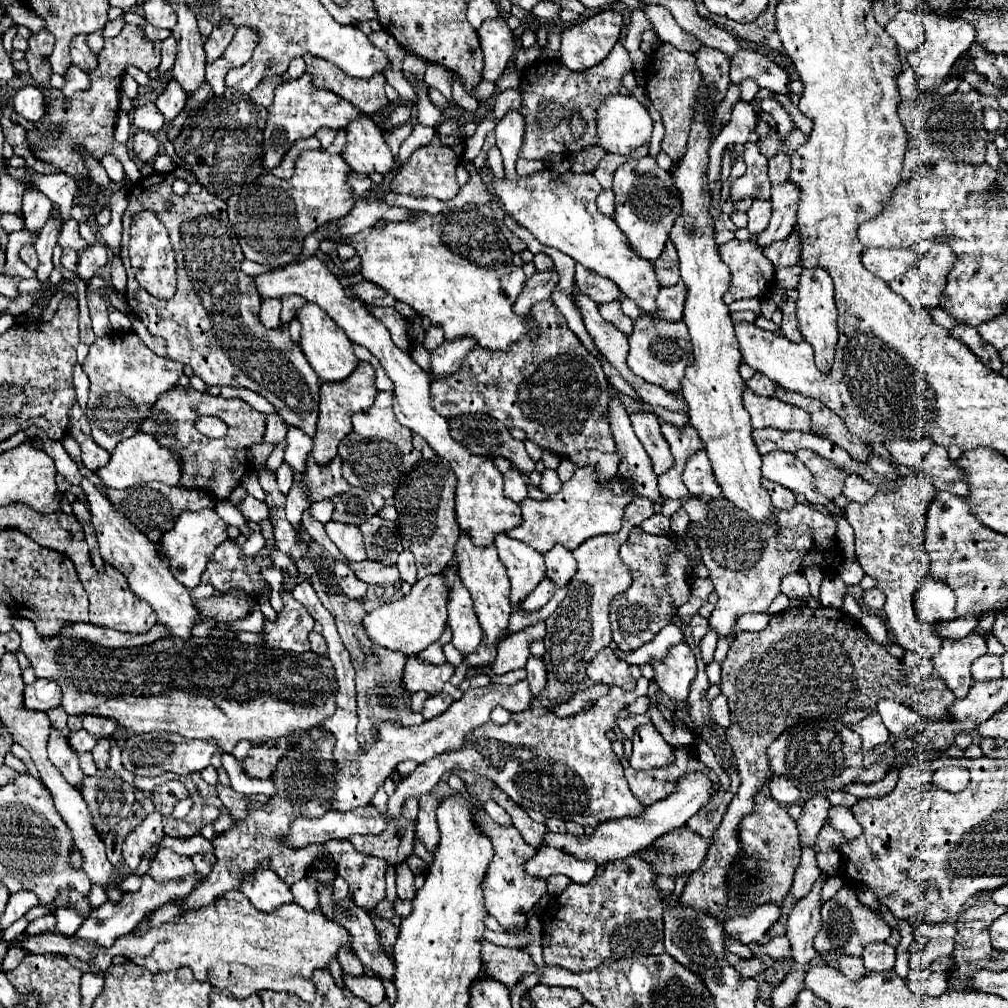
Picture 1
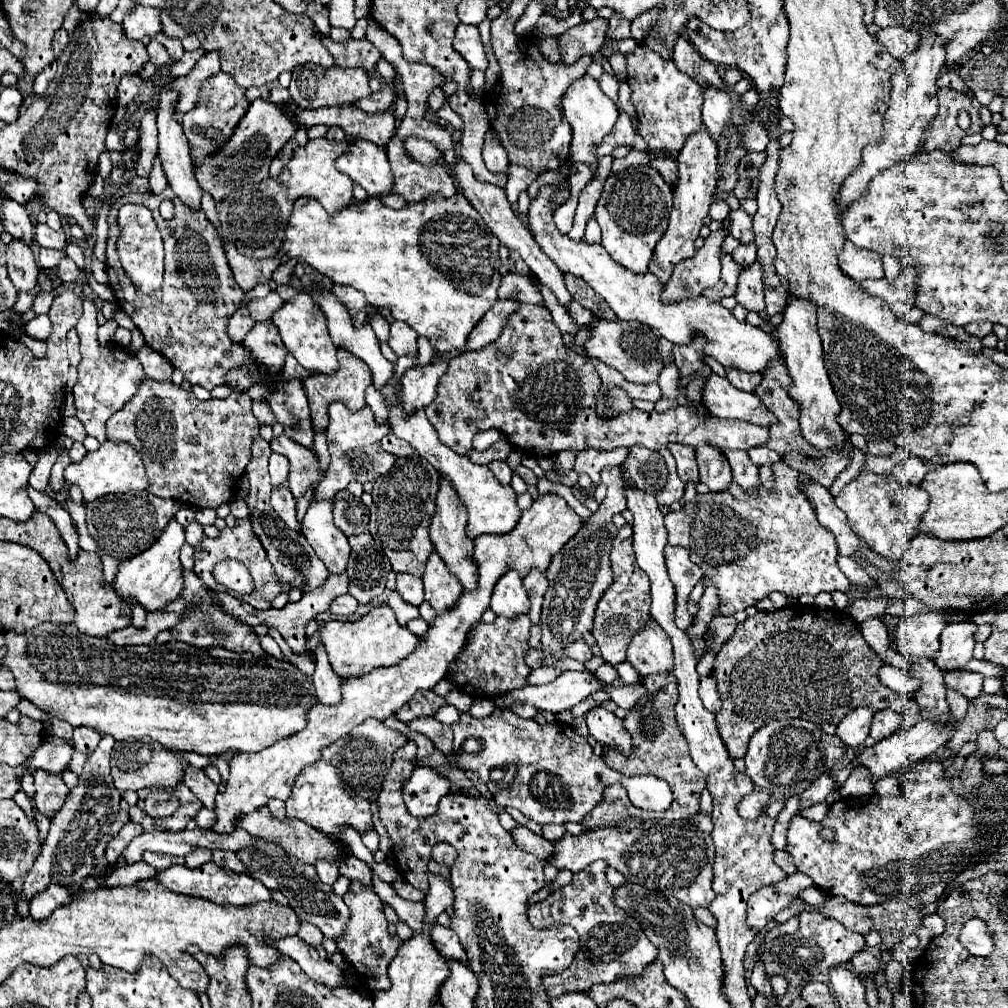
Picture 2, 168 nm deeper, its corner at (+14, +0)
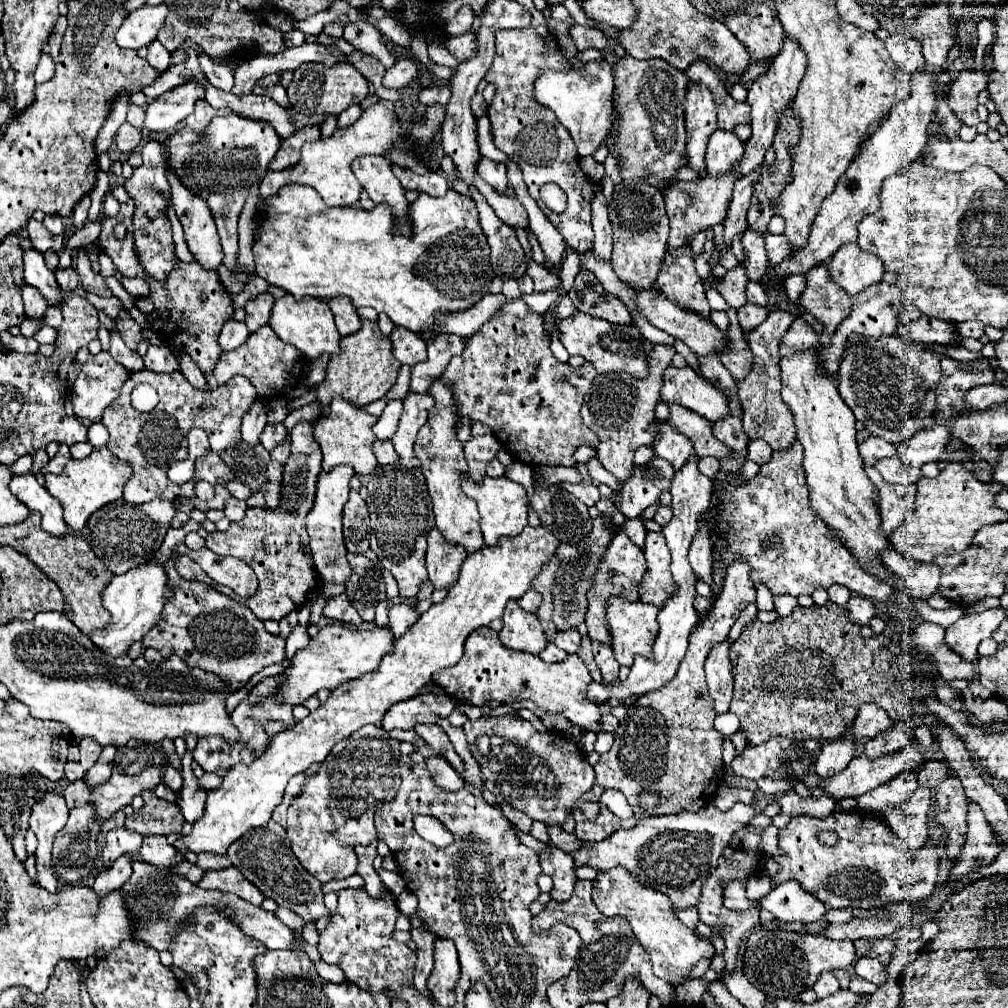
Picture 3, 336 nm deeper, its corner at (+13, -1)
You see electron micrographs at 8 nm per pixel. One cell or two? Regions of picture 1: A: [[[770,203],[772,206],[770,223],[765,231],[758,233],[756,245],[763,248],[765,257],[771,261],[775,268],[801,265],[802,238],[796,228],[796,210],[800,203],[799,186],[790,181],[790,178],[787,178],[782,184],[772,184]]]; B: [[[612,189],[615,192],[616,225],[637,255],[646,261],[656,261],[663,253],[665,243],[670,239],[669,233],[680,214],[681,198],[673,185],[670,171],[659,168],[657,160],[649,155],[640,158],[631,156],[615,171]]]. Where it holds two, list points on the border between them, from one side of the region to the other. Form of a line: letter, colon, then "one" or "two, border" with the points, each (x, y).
A: two, border (795, 228), (783, 238), (770, 242), (763, 248)
B: one

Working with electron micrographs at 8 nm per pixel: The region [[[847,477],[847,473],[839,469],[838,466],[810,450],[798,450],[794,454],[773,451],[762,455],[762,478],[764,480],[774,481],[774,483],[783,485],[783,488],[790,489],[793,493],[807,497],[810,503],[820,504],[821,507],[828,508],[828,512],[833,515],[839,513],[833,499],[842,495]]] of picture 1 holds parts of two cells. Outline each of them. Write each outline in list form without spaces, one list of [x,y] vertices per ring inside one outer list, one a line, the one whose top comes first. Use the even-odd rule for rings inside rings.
[[[798,450],[794,455],[812,473],[814,486],[819,493],[830,500],[842,495],[847,473],[810,450]]]
[[[773,451],[762,455],[762,478],[774,481],[791,492],[807,497],[812,504],[820,504],[835,515],[838,508],[830,498],[825,498],[814,486],[814,477],[809,469],[799,462],[794,454],[785,451]]]

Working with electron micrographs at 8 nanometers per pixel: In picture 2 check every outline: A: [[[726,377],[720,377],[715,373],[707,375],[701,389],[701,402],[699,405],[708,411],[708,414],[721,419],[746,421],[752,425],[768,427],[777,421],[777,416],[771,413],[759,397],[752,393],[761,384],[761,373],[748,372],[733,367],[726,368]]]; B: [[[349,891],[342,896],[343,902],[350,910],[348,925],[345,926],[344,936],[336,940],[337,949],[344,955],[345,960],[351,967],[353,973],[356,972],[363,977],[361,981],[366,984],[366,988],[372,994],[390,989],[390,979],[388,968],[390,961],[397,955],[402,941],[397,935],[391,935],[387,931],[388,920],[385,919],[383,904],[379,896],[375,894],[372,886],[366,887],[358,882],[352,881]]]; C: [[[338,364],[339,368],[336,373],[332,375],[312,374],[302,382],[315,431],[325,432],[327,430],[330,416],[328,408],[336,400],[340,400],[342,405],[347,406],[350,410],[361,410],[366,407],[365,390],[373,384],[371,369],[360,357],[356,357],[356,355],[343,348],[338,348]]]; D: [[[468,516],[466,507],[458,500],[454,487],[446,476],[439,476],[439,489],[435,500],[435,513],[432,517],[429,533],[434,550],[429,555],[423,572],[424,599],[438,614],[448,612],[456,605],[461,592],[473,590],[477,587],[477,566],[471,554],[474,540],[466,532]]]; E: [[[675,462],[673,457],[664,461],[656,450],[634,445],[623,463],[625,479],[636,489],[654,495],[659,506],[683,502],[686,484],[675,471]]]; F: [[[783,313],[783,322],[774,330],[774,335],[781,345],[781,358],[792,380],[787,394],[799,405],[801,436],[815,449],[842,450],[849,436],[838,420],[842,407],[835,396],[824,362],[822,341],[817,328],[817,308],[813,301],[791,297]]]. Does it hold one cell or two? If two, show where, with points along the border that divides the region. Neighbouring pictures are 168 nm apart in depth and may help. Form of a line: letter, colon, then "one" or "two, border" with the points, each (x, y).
A: two, border (725, 378), (738, 388), (751, 392)
B: one
C: one
D: two, border (434, 549), (456, 577), (463, 590)
E: two, border (665, 461), (667, 482), (656, 496)
F: one

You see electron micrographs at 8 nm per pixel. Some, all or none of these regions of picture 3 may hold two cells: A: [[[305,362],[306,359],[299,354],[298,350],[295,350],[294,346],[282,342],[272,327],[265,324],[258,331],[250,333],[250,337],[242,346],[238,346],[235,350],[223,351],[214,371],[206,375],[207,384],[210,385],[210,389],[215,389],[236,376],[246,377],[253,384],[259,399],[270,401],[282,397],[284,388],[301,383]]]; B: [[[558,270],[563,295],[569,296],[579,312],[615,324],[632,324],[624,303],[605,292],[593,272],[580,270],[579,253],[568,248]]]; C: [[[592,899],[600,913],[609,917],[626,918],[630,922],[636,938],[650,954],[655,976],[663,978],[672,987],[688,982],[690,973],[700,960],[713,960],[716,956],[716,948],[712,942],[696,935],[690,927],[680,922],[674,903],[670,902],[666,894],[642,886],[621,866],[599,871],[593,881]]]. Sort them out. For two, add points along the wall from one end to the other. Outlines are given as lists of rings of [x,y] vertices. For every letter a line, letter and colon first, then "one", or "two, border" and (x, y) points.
A: one
B: two, border (582, 270), (573, 278), (567, 295)
C: one

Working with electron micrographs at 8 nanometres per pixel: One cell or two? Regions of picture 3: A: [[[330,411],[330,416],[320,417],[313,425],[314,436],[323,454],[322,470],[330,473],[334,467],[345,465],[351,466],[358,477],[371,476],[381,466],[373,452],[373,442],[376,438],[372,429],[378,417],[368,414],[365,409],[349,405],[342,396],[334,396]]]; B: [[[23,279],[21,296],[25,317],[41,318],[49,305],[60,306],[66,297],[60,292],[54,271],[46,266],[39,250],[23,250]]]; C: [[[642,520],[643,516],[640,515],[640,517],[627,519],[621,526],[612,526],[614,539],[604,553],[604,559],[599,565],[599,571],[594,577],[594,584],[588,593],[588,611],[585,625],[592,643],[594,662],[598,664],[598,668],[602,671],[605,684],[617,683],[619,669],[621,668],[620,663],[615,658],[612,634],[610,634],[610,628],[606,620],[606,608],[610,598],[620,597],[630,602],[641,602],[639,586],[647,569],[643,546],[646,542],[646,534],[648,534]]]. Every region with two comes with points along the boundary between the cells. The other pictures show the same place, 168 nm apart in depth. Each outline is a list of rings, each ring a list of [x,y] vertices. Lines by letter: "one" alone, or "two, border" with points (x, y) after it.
A: one
B: two, border (25, 281), (36, 287), (49, 304)
C: two, border (615, 536), (621, 529), (642, 549)

